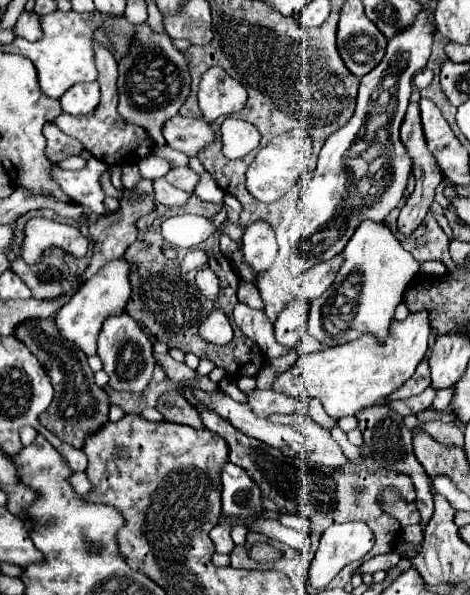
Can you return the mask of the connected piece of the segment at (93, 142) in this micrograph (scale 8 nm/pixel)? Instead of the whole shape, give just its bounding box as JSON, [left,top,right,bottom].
[53,48,155,166]

